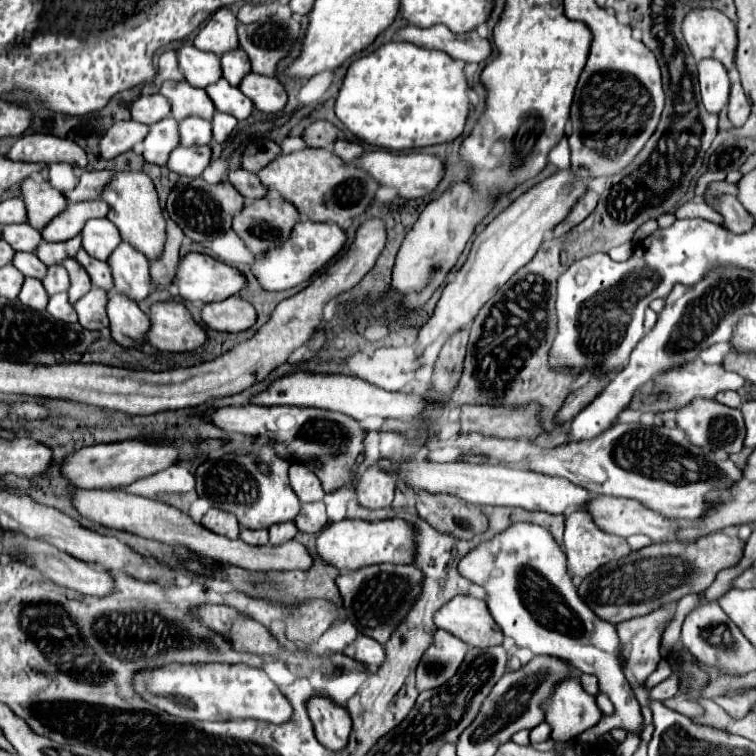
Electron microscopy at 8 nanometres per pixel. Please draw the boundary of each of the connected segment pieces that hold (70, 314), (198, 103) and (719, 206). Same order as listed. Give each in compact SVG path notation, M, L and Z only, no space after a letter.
M55 293L49 297L49 303L47 303L47 311L49 315L53 315L55 319L59 321L77 321L77 313L73 309L73 305L67 301L67 293Z
M165 81L159 93L169 99L171 115L177 121L189 115L211 119L215 113L215 105L209 101L209 95L203 89L191 87L187 81Z
M713 195L713 197L707 197L705 203L713 207L719 215L723 215L725 229L729 229L731 233L745 233L755 223L733 195Z

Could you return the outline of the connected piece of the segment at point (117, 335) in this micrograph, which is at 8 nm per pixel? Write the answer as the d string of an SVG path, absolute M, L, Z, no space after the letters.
M113 287L107 291L105 309L113 339L123 347L139 347L149 329L149 317L137 307L137 303Z

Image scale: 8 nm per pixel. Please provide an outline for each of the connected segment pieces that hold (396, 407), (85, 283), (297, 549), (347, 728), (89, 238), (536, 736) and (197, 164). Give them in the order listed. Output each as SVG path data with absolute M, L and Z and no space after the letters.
M303 371L289 373L281 377L279 381L273 381L265 391L251 397L251 403L257 405L295 405L295 407L319 407L329 411L339 411L345 415L351 415L357 421L363 421L371 415L377 417L393 417L393 419L411 419L417 417L427 403L419 399L417 395L405 395L405 393L391 393L385 389L379 389L363 379L347 377L347 375L311 375Z
M65 259L61 263L67 273L69 273L69 279L71 279L71 287L69 287L69 301L75 303L77 299L81 299L89 289L91 289L91 281L89 281L89 275L85 273L85 269L75 261L75 259Z
M197 527L199 533L191 539L191 549L199 551L201 555L207 555L211 559L217 559L221 563L233 563L251 571L289 571L289 569L309 569L313 559L309 551L297 543L297 541L287 541L283 545L263 545L263 547L253 547L243 543L241 539L227 539L217 533L209 533L209 529Z
M311 697L309 715L315 725L315 737L323 747L331 749L333 753L339 753L347 747L351 733L351 717L345 709L337 707L325 697Z
M101 217L101 219L89 219L81 231L83 237L83 249L101 261L107 261L109 253L119 245L121 235L117 233L117 227Z
M543 721L539 723L533 731L531 731L531 743L541 743L541 741L547 741L551 737L551 729L549 725Z
M177 145L167 161L167 169L177 173L177 175L187 175L187 177L201 177L205 167L211 161L211 149L207 145L201 147L183 147Z

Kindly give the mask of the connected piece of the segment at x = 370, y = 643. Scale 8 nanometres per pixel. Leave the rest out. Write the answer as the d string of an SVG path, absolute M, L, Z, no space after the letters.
M357 635L357 639L349 647L349 651L351 651L351 657L355 661L359 661L361 665L365 665L369 669L379 669L385 663L385 649L383 649L383 645L373 641L371 637Z

